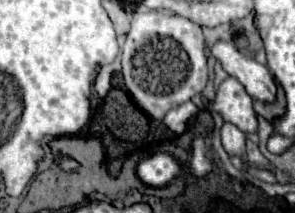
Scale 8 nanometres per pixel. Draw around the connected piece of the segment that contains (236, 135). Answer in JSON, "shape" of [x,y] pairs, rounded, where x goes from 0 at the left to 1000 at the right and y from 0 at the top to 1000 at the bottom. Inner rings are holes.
{"shape":[[[759,573],[746,601],[746,629],[753,629],[753,685],[773,723],[793,723],[793,732],[834,723],[834,629],[820,610],[807,610],[780,573]]]}

